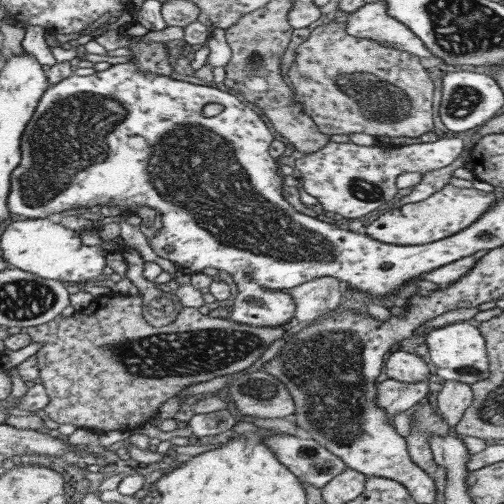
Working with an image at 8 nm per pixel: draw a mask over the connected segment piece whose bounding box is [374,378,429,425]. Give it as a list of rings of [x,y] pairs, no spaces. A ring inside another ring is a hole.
[[[387,378],[374,384],[376,391],[375,407],[385,410],[387,424],[393,424],[393,416],[397,412],[407,413],[421,403],[429,394],[427,382],[408,384]]]

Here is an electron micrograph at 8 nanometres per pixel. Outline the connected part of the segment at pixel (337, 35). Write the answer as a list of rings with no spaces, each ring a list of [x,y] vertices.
[[[342,19],[334,22],[329,22],[315,27],[307,37],[307,39],[299,44],[293,50],[293,60],[291,65],[287,68],[287,78],[293,86],[293,100],[297,104],[301,104],[303,114],[307,114],[319,132],[324,135],[331,136],[331,134],[369,134],[375,138],[417,138],[421,134],[433,132],[433,122],[431,114],[431,94],[433,94],[433,82],[427,76],[426,69],[419,63],[419,57],[407,53],[405,51],[397,50],[393,47],[385,47],[373,41],[373,39],[354,37],[345,33],[345,23]]]

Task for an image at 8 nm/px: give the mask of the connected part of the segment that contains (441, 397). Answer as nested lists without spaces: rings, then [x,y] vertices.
[[[447,380],[437,393],[435,405],[443,422],[454,427],[471,400],[472,391],[469,385],[457,382],[457,380]]]

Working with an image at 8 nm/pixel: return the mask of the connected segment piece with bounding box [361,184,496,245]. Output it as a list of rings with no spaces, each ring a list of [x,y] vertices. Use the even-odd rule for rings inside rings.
[[[445,184],[439,192],[419,202],[393,207],[370,222],[368,226],[362,227],[361,232],[377,241],[399,245],[422,245],[435,242],[441,238],[453,236],[473,224],[485,210],[493,206],[495,198],[493,192],[484,192],[473,187],[457,188],[451,184]]]

